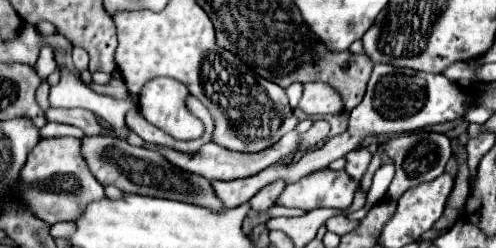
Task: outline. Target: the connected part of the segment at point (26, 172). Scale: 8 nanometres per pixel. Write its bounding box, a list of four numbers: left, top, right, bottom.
[16,138,106,224]

